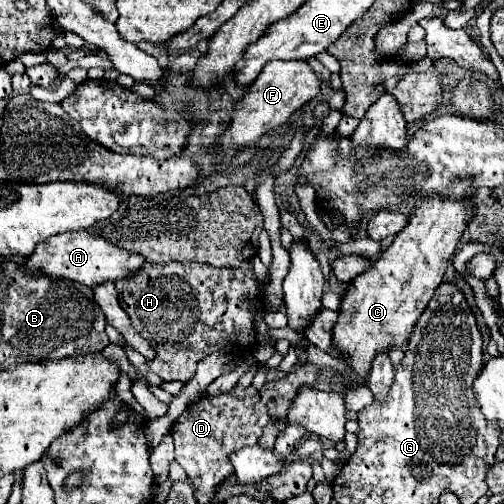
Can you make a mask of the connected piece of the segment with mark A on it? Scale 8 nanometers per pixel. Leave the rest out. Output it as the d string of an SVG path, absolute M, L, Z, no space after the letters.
M85 230L73 232L73 234L57 234L53 238L47 238L41 242L35 252L25 262L27 274L45 274L49 278L67 278L85 286L97 286L107 280L119 280L129 276L133 270L141 268L145 260L139 254L121 250L107 242L101 236L93 236Z

